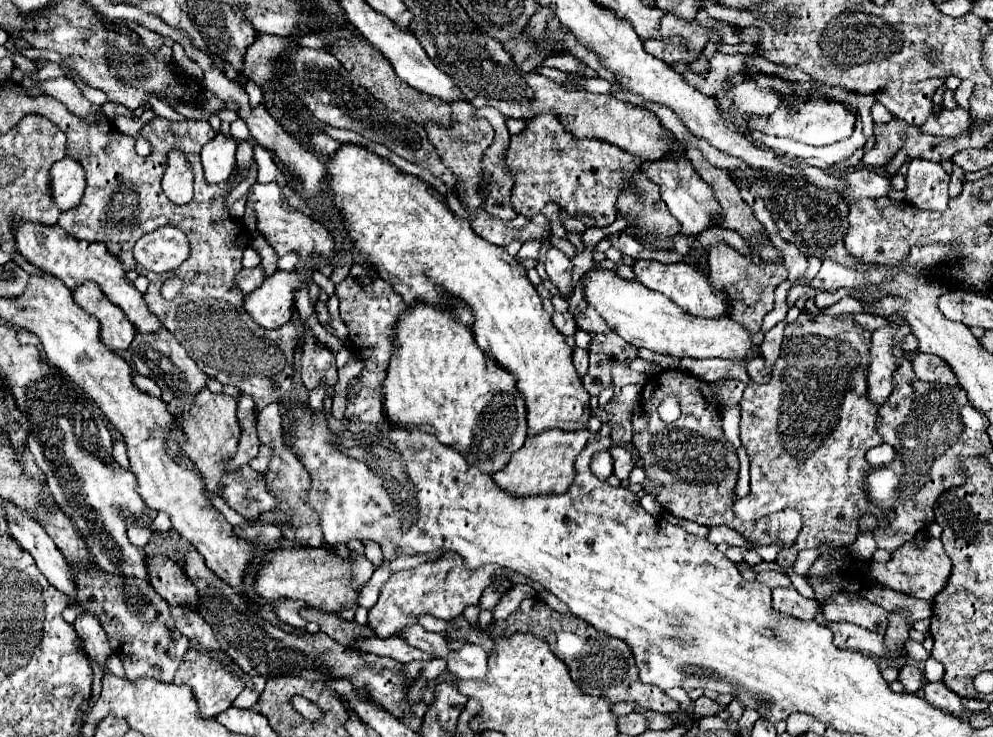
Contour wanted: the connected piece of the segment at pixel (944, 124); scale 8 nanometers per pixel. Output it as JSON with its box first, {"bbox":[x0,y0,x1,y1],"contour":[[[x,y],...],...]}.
{"bbox":[920,107,974,137],"contour":[[[956,107],[954,111],[944,109],[940,117],[930,115],[926,119],[926,123],[920,127],[920,131],[928,133],[928,135],[938,135],[938,137],[956,137],[956,135],[972,129],[972,125],[974,123],[970,119],[970,113]]]}

